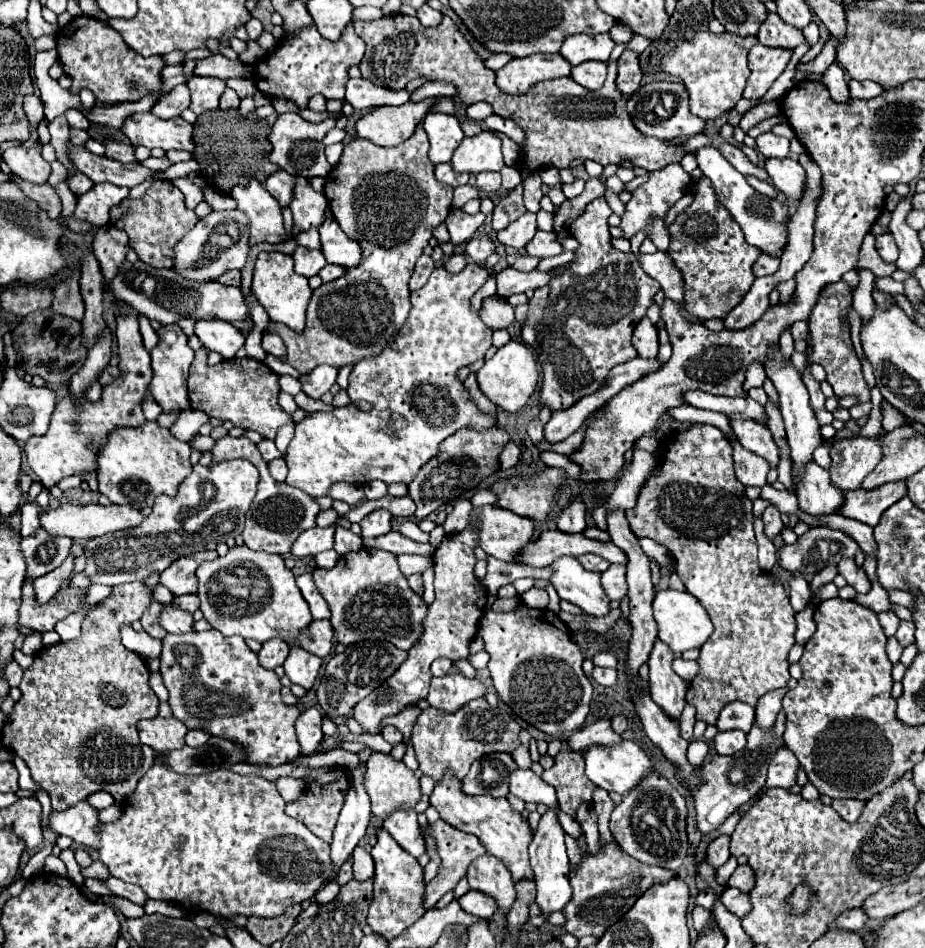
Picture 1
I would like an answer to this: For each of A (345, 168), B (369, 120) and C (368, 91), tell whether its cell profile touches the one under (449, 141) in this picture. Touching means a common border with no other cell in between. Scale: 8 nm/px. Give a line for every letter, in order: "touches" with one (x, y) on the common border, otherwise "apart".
A: touches (428, 144)
B: touches (425, 116)
C: apart

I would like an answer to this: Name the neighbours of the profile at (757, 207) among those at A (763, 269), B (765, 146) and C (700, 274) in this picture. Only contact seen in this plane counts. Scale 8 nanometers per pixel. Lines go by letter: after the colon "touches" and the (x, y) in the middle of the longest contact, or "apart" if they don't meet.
A: touches (770, 256)
B: apart
C: touches (731, 215)

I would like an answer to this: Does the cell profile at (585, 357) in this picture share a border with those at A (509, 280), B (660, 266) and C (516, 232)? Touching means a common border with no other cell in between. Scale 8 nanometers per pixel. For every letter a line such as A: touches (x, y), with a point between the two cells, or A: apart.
A: touches (551, 279)
B: touches (645, 271)
C: apart

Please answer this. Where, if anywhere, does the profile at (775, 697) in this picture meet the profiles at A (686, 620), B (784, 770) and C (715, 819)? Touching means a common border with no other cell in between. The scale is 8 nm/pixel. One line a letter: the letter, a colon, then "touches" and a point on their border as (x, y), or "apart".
A: apart
B: apart
C: touches (764, 727)

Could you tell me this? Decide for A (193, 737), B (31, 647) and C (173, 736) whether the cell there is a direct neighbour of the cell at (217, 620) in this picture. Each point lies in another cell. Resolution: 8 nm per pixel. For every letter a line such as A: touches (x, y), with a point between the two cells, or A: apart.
A: apart
B: apart
C: apart

